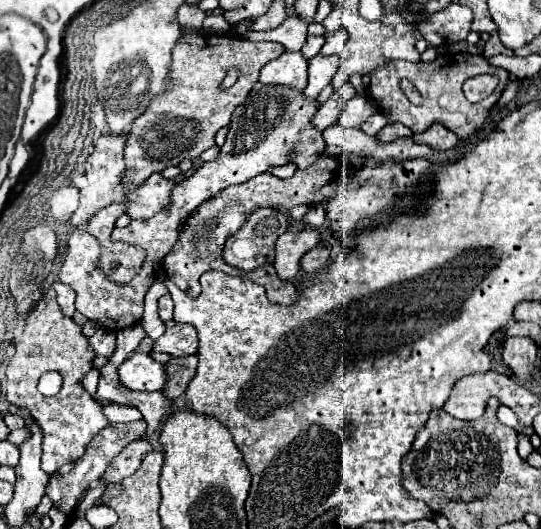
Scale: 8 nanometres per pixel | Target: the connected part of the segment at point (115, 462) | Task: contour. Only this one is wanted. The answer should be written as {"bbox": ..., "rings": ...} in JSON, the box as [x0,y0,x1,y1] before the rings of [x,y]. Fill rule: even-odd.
{"bbox":[101,440,151,486],"rings":[[[137,440],[131,442],[129,446],[125,446],[107,466],[105,474],[101,476],[101,482],[105,482],[105,486],[115,484],[119,480],[123,480],[125,476],[133,474],[139,466],[141,466],[141,458],[145,452],[151,452],[151,444],[147,440]]]}

